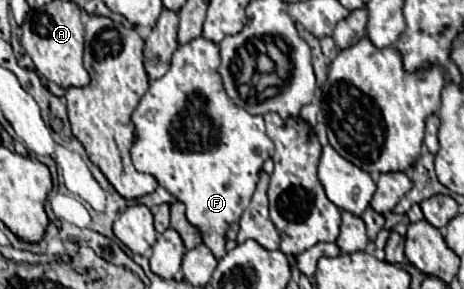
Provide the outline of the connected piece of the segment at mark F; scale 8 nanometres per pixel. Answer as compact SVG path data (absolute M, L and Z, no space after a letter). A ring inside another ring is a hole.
M197 37L197 39L193 39L193 43L179 45L177 51L173 53L169 71L167 71L161 79L151 81L149 91L141 97L137 109L133 111L133 121L135 121L135 127L137 127L137 141L135 141L133 149L131 149L131 159L133 159L135 169L137 169L137 171L143 171L143 173L151 173L151 175L159 181L161 187L165 187L171 195L175 195L179 201L185 203L189 223L201 229L203 243L213 251L213 255L215 255L217 259L221 259L221 257L225 255L225 231L227 231L227 227L229 227L233 221L239 221L241 213L245 211L245 207L247 207L249 201L251 201L251 195L253 195L255 185L257 185L257 179L259 179L259 171L261 171L265 159L269 159L269 157L273 155L273 141L271 141L271 139L267 137L267 133L265 133L263 117L261 117L261 115L249 115L243 107L237 107L237 105L227 97L227 93L225 93L225 89L223 89L223 83L221 83L221 75L219 75L219 71L217 71L219 63L221 63L219 45L215 45L213 41L209 41L209 39L205 39L205 37ZM151 109L155 109L157 113L155 113L155 119L153 119L153 121L147 121L147 119L145 119L145 113L149 113Z

